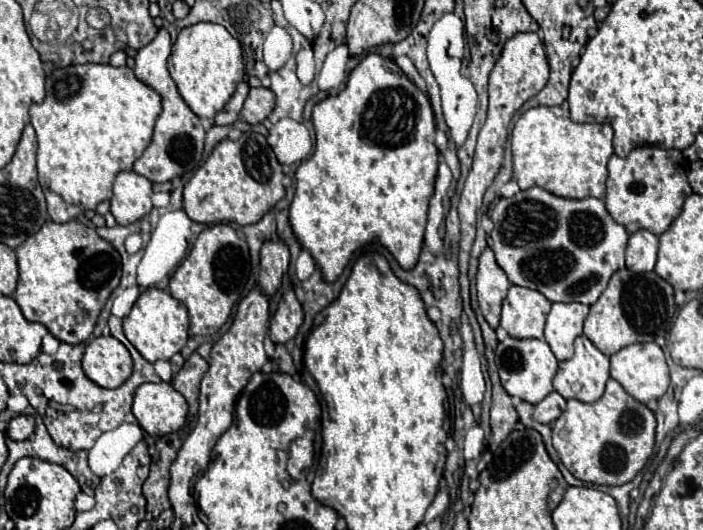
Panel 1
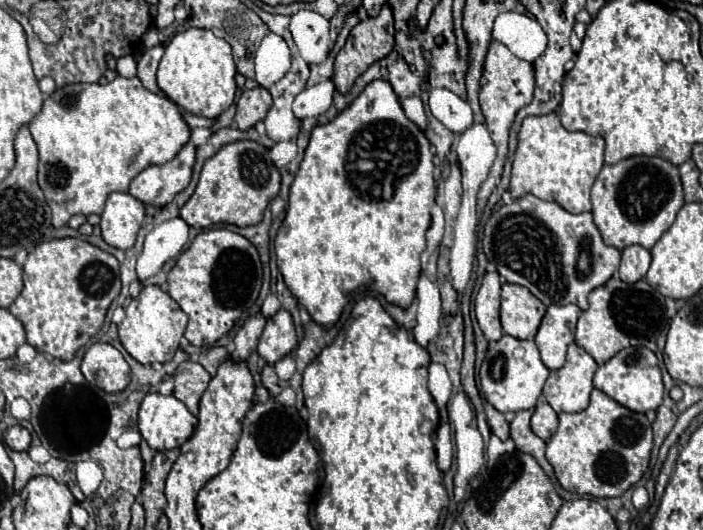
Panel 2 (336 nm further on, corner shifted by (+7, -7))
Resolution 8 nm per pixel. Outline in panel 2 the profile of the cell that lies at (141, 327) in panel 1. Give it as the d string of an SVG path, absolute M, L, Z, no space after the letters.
M145 286L137 298L125 308L125 320L119 324L119 340L123 348L141 364L167 362L179 348L187 326L187 314L177 306L177 302L159 286Z

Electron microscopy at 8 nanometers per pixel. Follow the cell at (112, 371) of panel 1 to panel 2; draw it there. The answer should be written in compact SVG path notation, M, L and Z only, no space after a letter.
M97 342L93 344L81 362L81 372L91 386L97 386L105 392L121 392L129 384L129 364L123 354L111 344Z

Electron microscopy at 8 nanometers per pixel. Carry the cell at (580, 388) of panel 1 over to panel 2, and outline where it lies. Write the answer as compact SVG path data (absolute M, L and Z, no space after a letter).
M571 344L567 350L567 362L563 368L559 370L551 370L545 388L543 388L543 396L545 400L551 404L551 408L555 412L581 412L589 406L589 394L593 390L593 374L597 370L597 362L577 344Z

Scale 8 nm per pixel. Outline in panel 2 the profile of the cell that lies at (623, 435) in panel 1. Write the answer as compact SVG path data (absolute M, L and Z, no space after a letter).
M595 388L587 410L559 414L559 428L547 442L547 460L567 492L607 498L621 496L643 476L651 448L653 434L647 416L617 404Z

